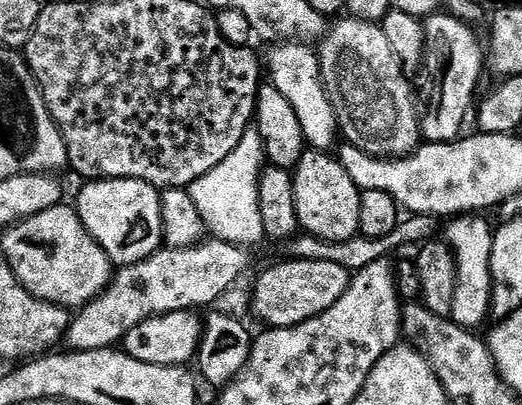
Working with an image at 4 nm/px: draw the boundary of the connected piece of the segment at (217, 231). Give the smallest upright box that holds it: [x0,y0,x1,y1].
[187,129,266,249]

